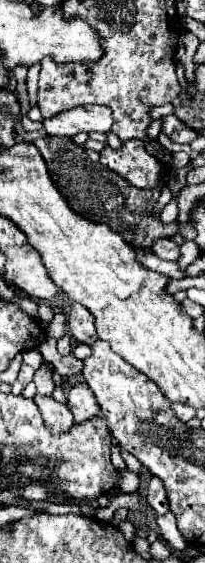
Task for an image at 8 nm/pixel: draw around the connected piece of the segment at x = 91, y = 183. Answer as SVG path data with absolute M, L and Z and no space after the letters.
M45 136L41 140L35 140L33 144L41 150L45 162L47 162L49 174L53 176L53 180L61 188L61 192L65 192L65 198L69 200L69 204L73 206L75 212L87 216L89 220L109 224L127 242L131 238L131 244L135 248L137 246L151 248L153 240L173 238L179 232L177 224L165 226L165 224L161 224L159 218L151 216L151 208L157 202L161 188L141 190L131 184L125 184L125 180L121 180L121 176L117 176L115 172L109 172L99 162L91 162L85 154L85 148L73 144L65 136L61 136L61 138L59 136Z

